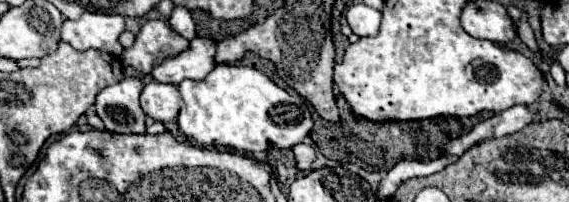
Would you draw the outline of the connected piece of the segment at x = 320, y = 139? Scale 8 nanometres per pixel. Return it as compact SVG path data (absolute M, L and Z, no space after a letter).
M339 94L339 112L341 112L341 122L339 124L329 124L328 126L315 126L311 132L311 138L315 146L321 150L325 158L337 160L337 162L351 162L357 164L369 172L385 172L393 168L401 160L411 160L415 158L415 144L413 138L403 122L383 122L375 124L367 118L361 118L351 112L351 106L343 96Z

